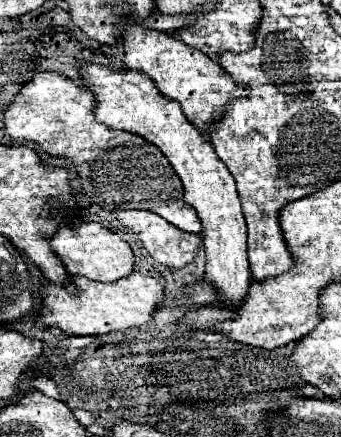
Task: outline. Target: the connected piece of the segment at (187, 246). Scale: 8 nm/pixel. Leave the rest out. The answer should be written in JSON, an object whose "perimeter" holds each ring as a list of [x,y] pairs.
{"perimeter":[[[117,211],[117,219],[123,223],[123,227],[127,227],[129,231],[139,235],[143,247],[149,251],[149,255],[157,263],[163,263],[169,269],[181,269],[181,267],[189,265],[197,257],[197,251],[201,247],[201,237],[177,229],[175,225],[167,223],[157,213],[151,213],[151,211]]]}

